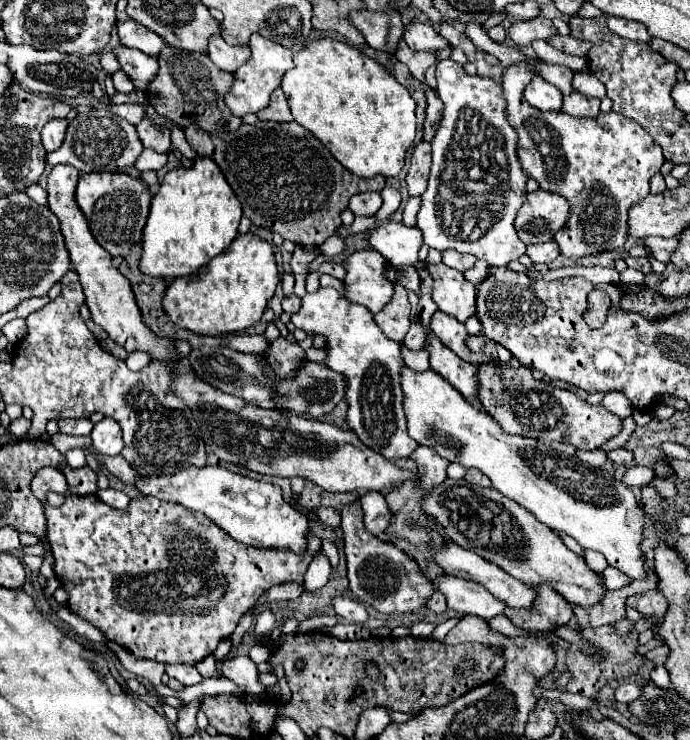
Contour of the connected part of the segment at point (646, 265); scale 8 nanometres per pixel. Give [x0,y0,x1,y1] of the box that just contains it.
[625,257,653,275]

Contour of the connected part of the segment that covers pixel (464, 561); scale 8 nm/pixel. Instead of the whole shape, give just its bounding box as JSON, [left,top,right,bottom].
[435,541,537,609]

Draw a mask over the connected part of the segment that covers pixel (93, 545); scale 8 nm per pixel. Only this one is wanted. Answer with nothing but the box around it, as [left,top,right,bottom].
[45,495,321,665]

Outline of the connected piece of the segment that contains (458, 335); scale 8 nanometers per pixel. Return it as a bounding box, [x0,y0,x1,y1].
[431,311,495,365]

